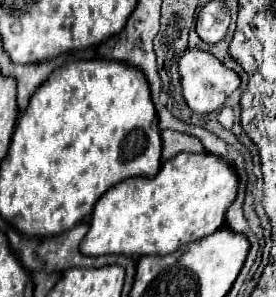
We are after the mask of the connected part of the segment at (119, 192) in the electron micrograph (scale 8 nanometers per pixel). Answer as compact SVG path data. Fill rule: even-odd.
M180 153L174 159L166 161L156 177L134 177L114 185L98 203L94 205L90 231L84 237L80 249L84 255L168 255L178 251L182 245L202 239L218 231L226 219L226 211L238 193L238 177L228 165L228 161L214 157L210 153Z

